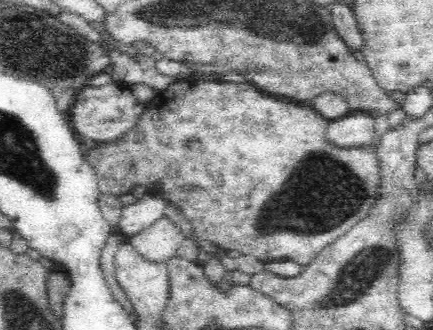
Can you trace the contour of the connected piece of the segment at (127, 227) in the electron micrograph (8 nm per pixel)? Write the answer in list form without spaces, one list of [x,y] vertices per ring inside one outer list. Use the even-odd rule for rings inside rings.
[[[144,196],[138,200],[138,204],[134,206],[126,206],[120,212],[118,224],[114,226],[114,232],[118,236],[126,236],[126,238],[134,238],[136,234],[148,230],[154,222],[164,218],[164,210],[166,210],[166,202],[162,198],[156,196]]]

